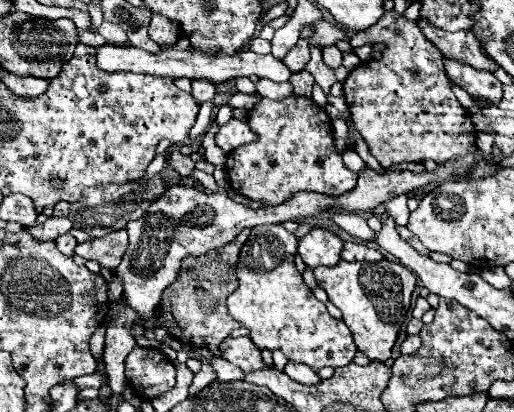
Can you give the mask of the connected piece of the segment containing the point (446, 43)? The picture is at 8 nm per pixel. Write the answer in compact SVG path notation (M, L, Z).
M418 17L416 25L420 27L420 31L424 33L424 37L444 55L450 59L460 59L462 63L468 63L476 69L484 69L484 71L496 71L498 63L494 63L492 59L488 59L482 51L480 51L480 43L476 39L476 35L472 35L472 31L444 31L434 27L432 23L428 23L426 19Z

